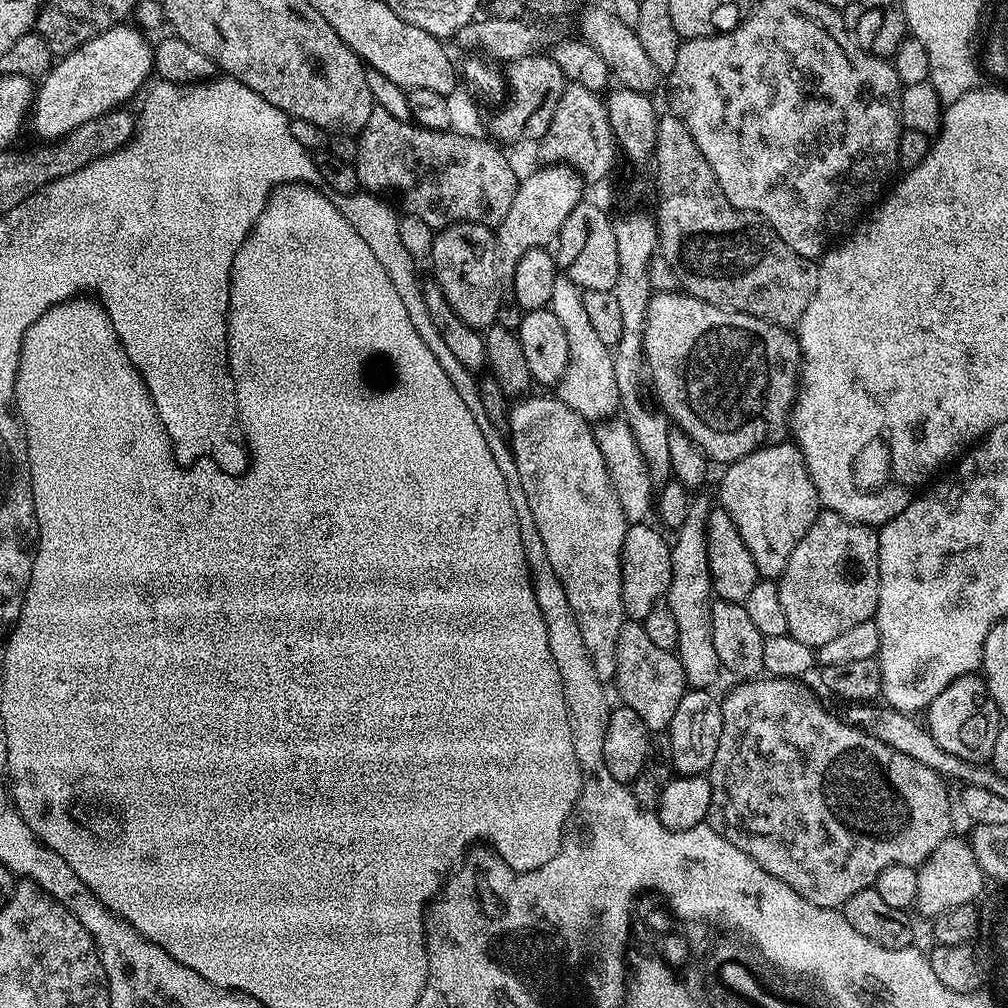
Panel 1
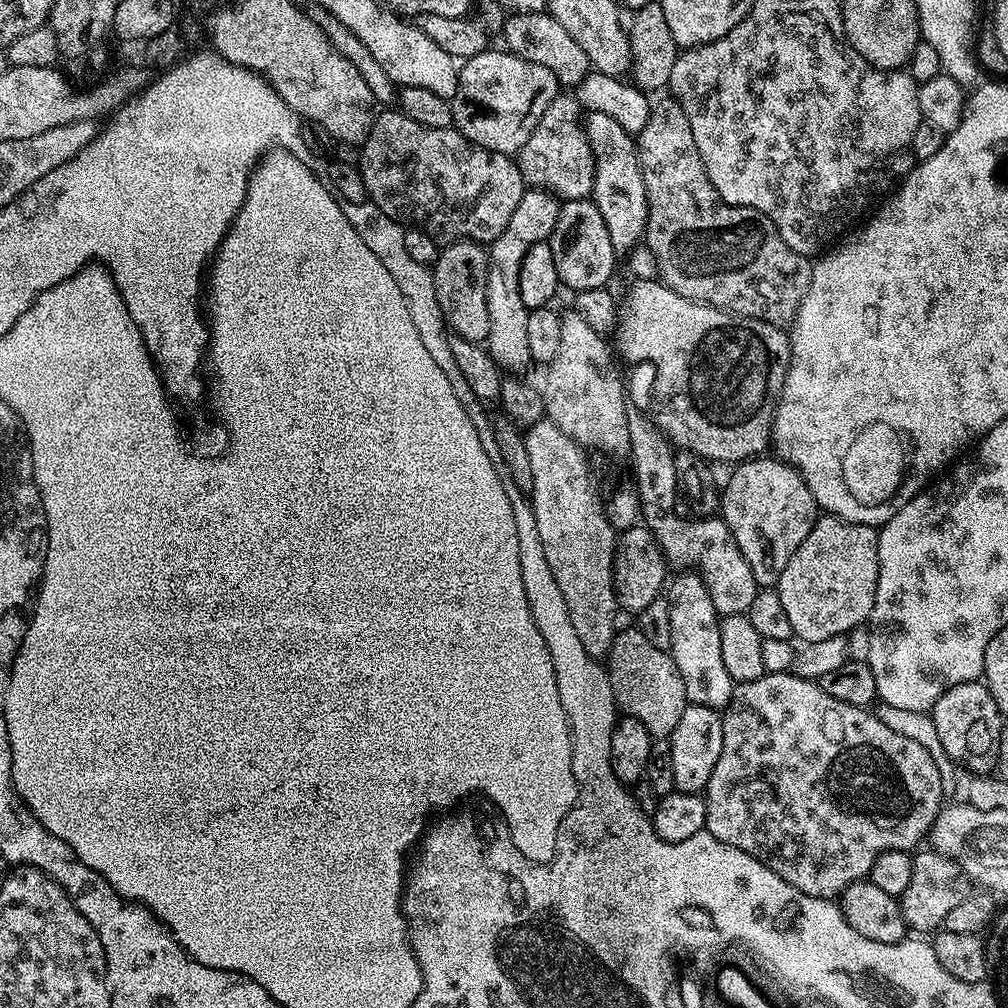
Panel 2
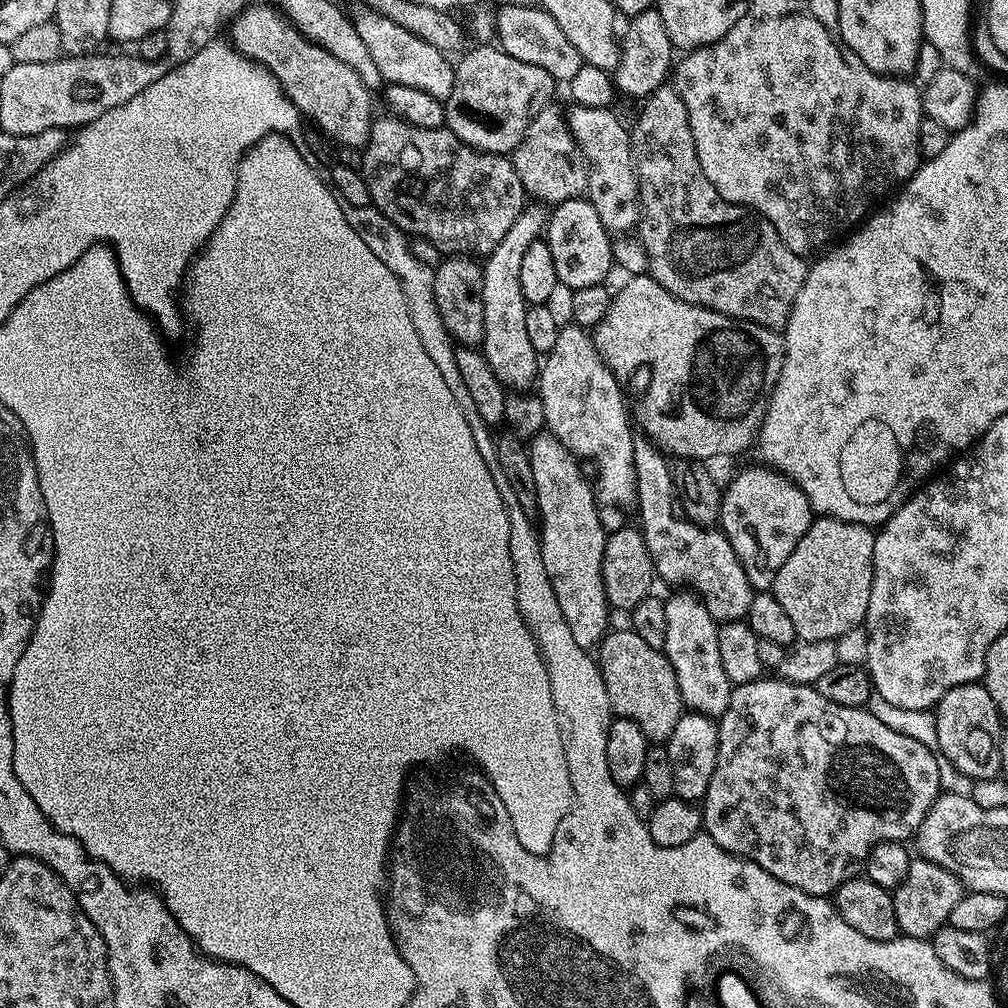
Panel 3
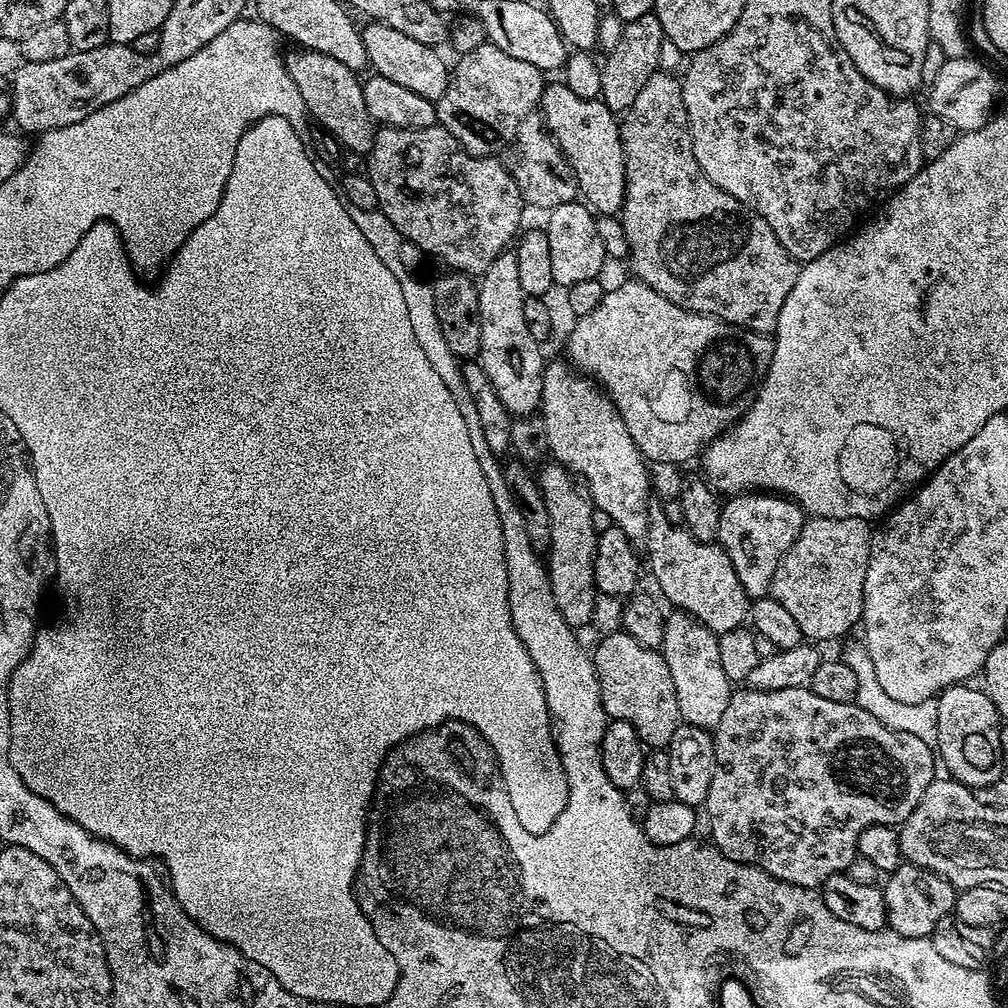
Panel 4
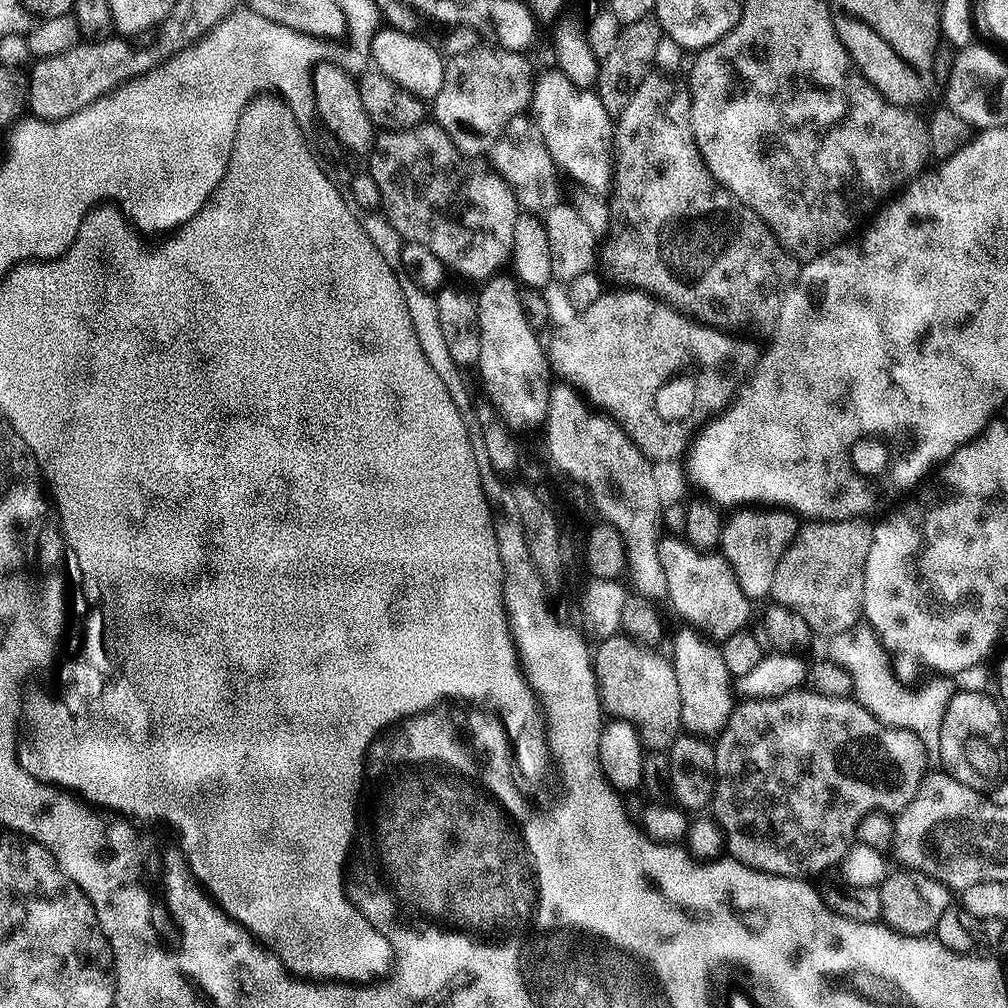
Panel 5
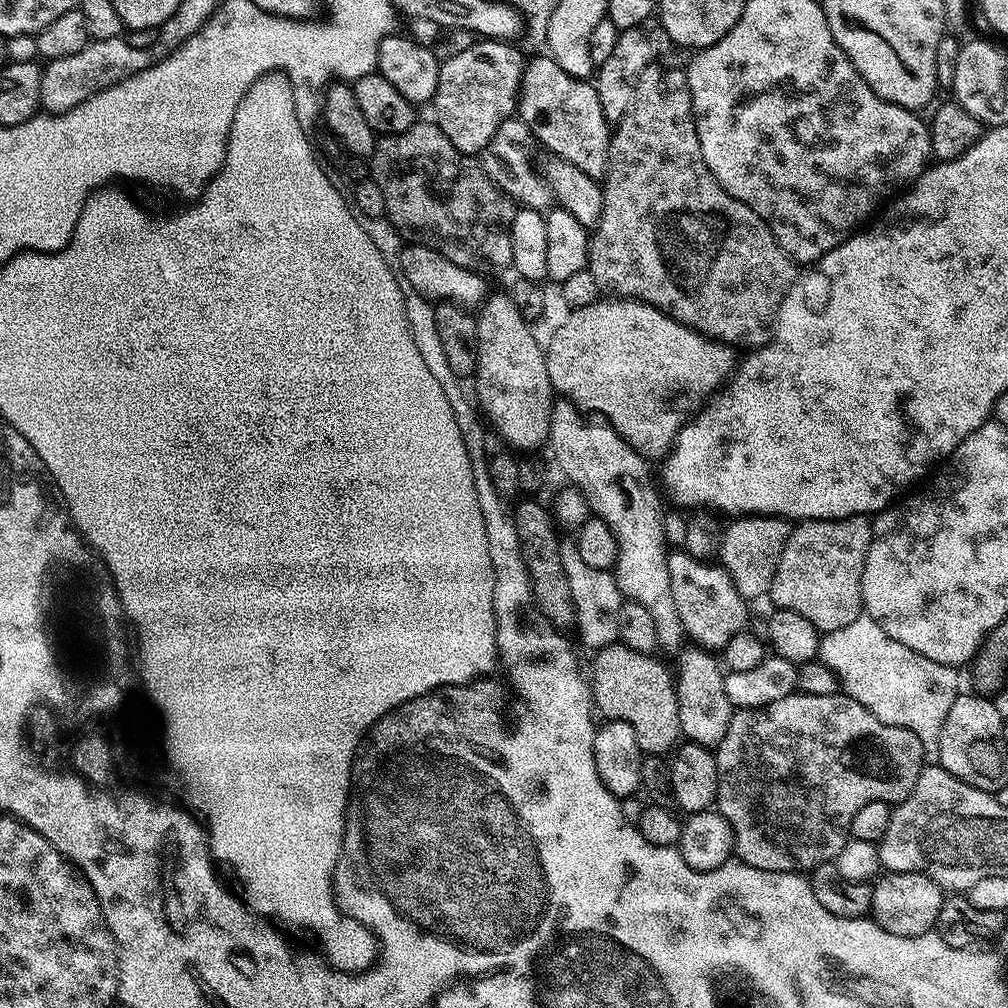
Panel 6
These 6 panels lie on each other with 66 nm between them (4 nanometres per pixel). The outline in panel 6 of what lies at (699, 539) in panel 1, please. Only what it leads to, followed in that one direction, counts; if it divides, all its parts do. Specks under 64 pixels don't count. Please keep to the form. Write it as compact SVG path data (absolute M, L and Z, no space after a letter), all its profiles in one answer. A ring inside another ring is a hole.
M708 650L692 651L696 652L685 651L679 657L681 658L680 676L678 672L674 680L678 698L680 731L685 741L701 744L703 748L715 749L716 745L722 742L722 738L726 738L726 726L730 726L734 709L730 698L726 698L725 673L717 657L715 660L712 657L715 655Z

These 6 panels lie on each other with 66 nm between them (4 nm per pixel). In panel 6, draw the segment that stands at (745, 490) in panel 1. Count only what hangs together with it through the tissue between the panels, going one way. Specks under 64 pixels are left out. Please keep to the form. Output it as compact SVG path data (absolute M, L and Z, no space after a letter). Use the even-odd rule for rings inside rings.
M744 514L733 520L736 521L724 528L718 560L728 571L738 594L744 597L745 601L752 602L759 596L768 596L768 587L772 585L778 562L782 558L782 550L788 541L790 524L787 519L778 516L755 514Z

